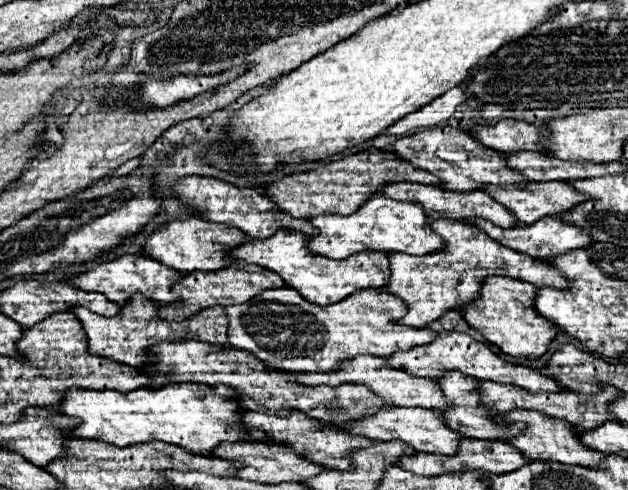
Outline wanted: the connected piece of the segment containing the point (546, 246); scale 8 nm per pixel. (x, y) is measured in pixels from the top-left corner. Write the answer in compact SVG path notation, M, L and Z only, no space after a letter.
M550 216L550 218L542 218L530 226L516 226L516 228L500 228L500 226L494 226L486 220L468 220L470 224L482 228L490 238L498 240L502 246L508 246L508 248L514 248L518 252L524 252L524 254L530 254L534 258L540 258L540 260L546 260L546 258L552 258L552 256L558 256L558 254L566 254L570 250L580 250L580 248L586 248L586 246L592 246L594 240L590 238L590 234L586 234L584 230L578 230L578 226L570 226L566 222L562 222L558 216Z

